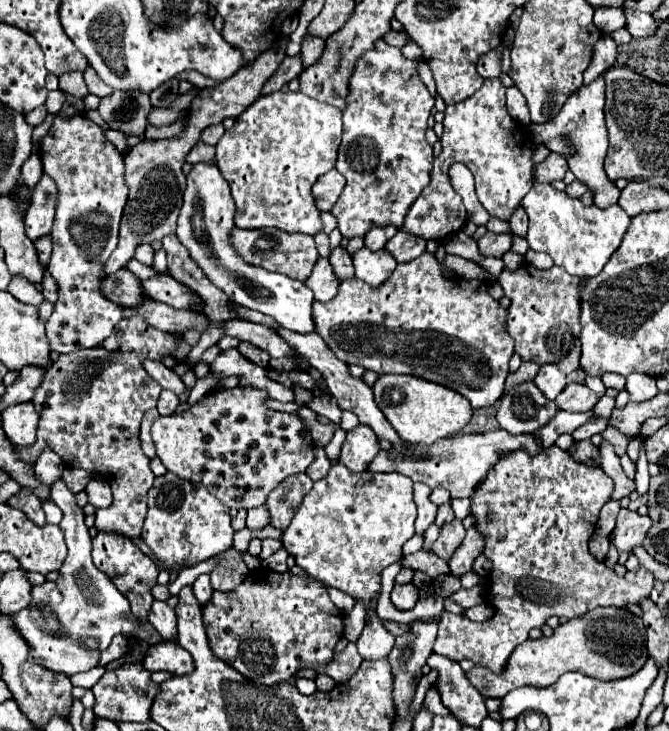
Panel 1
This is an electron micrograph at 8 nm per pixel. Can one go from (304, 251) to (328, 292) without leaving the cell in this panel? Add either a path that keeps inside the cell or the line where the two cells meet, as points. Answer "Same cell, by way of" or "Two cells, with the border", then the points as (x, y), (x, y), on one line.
Two cells, with the border (305, 282), (307, 281), (307, 279), (309, 279), (313, 267), (317, 264), (317, 261), (320, 257)

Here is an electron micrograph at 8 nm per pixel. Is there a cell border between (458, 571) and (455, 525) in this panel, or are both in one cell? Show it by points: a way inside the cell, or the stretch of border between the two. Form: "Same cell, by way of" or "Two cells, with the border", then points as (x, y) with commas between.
Two cells, with the border (448, 562), (448, 560), (453, 556), (455, 549), (457, 549), (457, 547), (461, 544), (461, 541), (463, 541), (463, 539), (465, 538), (466, 530)

